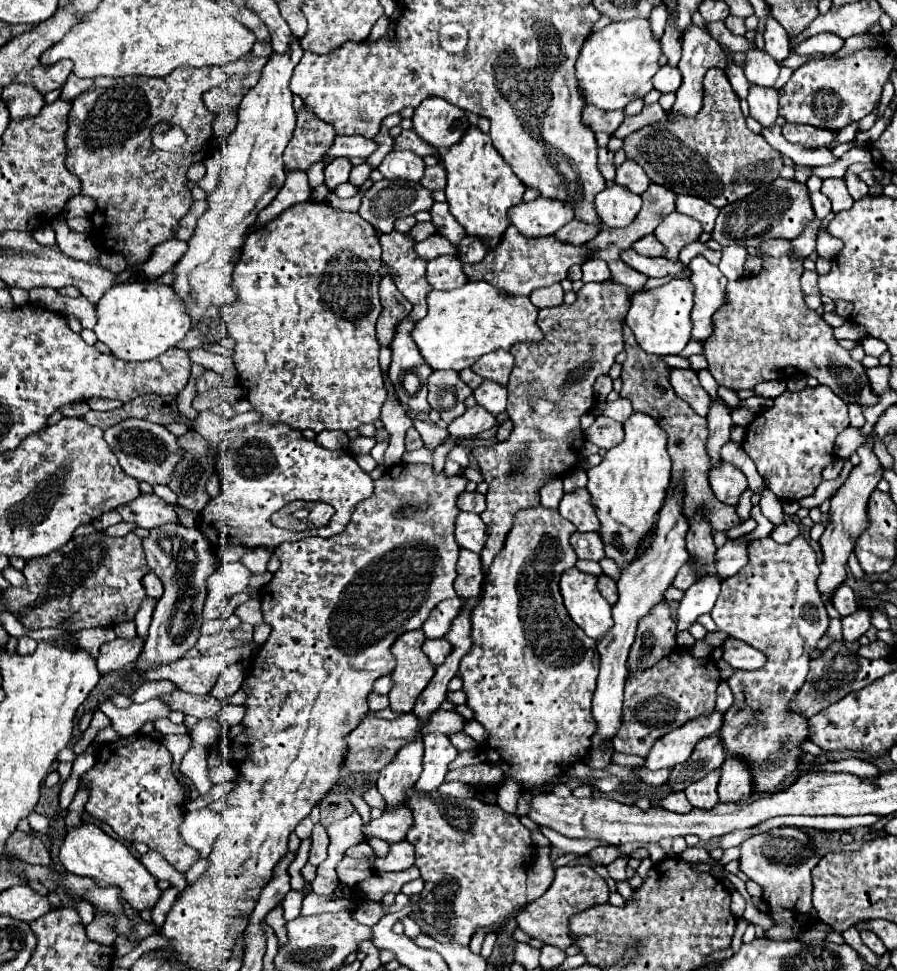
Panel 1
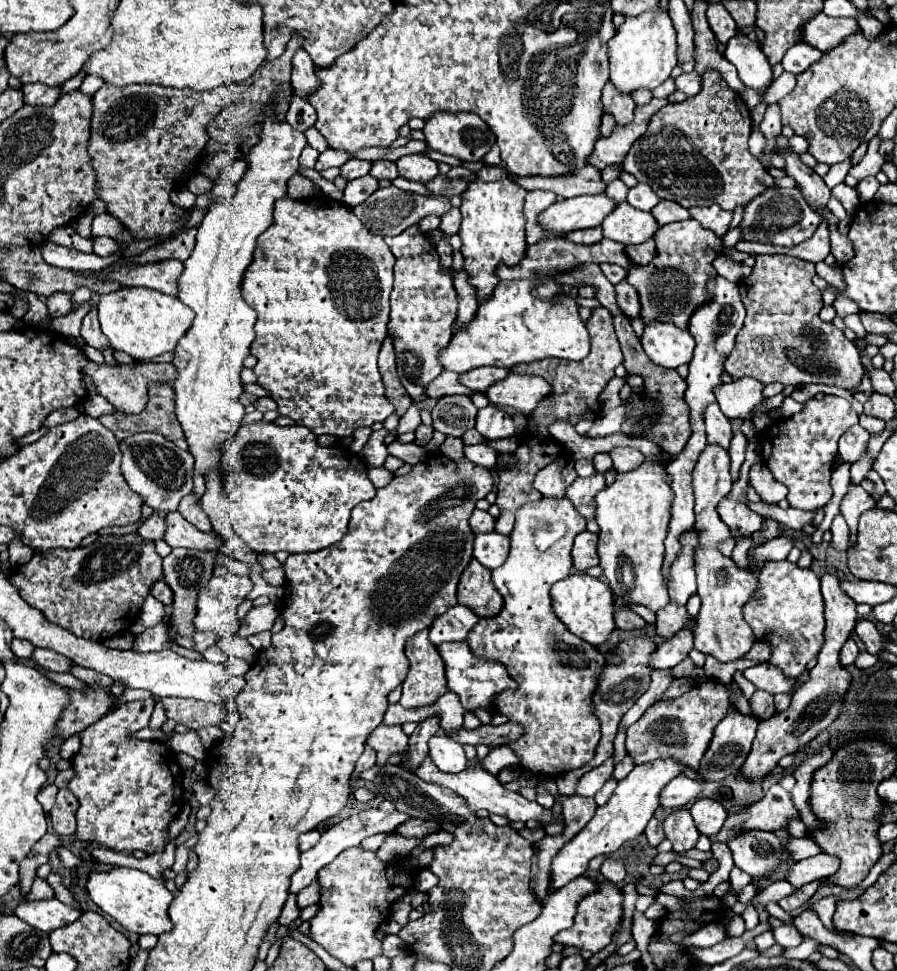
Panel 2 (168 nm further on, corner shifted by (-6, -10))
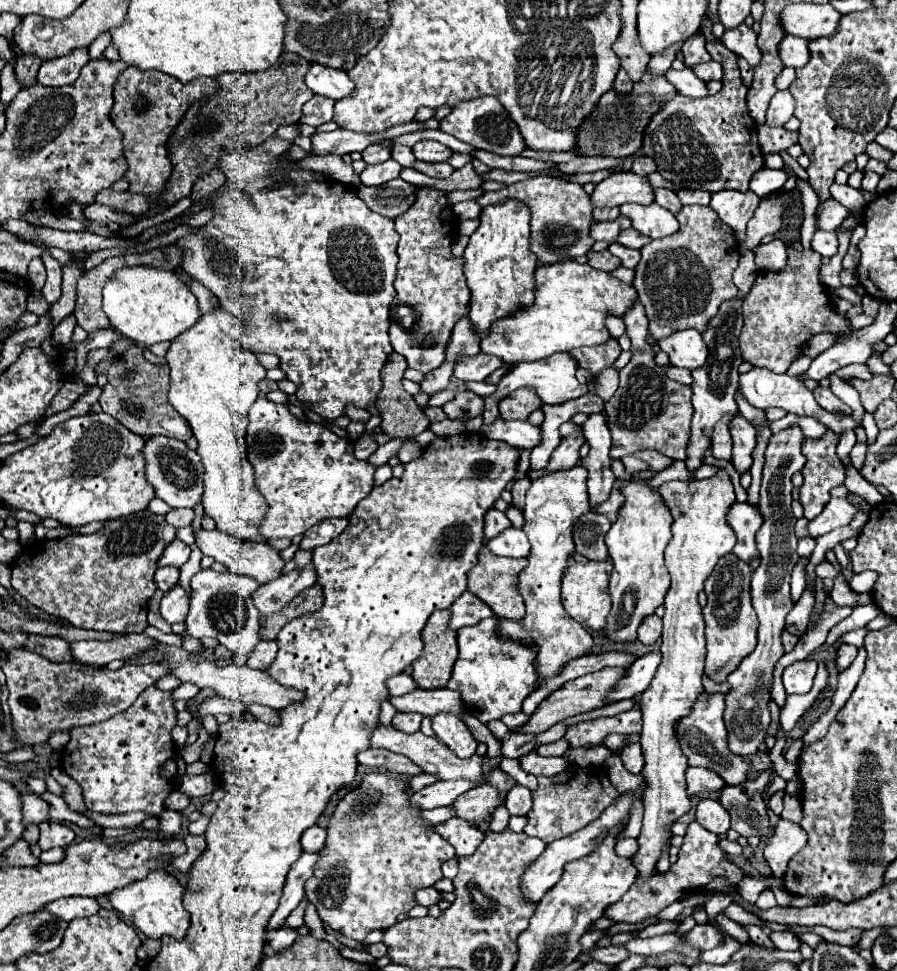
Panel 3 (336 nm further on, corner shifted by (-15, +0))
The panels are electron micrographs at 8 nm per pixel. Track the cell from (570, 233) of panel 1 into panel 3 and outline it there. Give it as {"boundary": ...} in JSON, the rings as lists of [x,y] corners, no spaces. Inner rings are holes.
{"boundary":[[[605,207],[605,209],[593,209],[593,221],[601,223],[601,221],[615,221],[619,217],[619,207]]]}

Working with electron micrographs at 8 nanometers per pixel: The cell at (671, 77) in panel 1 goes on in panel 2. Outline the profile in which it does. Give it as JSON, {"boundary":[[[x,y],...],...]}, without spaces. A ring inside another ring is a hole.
{"boundary":[[[696,71],[692,73],[682,73],[680,77],[676,77],[676,89],[684,91],[686,95],[698,95],[702,89],[702,77],[698,77]]]}

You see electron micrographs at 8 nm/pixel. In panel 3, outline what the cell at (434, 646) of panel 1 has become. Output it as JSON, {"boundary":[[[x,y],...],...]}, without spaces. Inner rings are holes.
{"boundary":[[[489,617],[489,619],[483,619],[483,623],[477,623],[475,627],[463,627],[457,631],[459,657],[453,667],[453,675],[447,683],[447,687],[461,693],[467,711],[473,717],[477,717],[481,723],[501,719],[505,713],[519,713],[523,699],[533,691],[533,683],[537,681],[537,673],[535,673],[535,665],[533,665],[535,649],[523,647],[523,645],[519,647],[519,643],[513,643],[513,641],[509,641],[509,643],[503,641],[495,633],[495,627],[497,627],[497,617]]]}

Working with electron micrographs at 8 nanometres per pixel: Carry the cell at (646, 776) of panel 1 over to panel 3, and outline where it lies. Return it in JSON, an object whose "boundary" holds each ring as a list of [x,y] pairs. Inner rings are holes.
{"boundary":[[[689,767],[685,779],[687,779],[687,795],[701,795],[701,793],[705,795],[725,787],[725,781],[715,771],[703,767]]]}

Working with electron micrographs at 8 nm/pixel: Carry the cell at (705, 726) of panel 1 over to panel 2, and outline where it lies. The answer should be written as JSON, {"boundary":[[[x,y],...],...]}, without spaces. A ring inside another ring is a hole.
{"boundary":[[[668,759],[668,761],[650,761],[650,763],[636,765],[628,773],[628,777],[624,777],[622,781],[618,781],[618,787],[614,789],[610,801],[606,805],[598,807],[596,813],[594,813],[594,817],[588,821],[588,825],[554,855],[552,865],[550,865],[550,889],[560,889],[568,881],[584,875],[588,871],[590,859],[594,859],[596,855],[612,853],[622,843],[626,843],[626,841],[638,837],[640,833],[644,833],[648,821],[652,819],[654,811],[660,805],[658,803],[660,791],[664,789],[664,785],[668,781],[672,781],[684,769],[686,767],[678,765],[674,759]]]}

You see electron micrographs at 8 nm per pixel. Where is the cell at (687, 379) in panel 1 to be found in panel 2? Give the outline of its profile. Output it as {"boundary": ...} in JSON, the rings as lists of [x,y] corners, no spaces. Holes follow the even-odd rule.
{"boundary":[[[718,403],[708,405],[704,413],[706,421],[706,433],[708,433],[708,443],[720,445],[722,449],[730,449],[730,441],[734,437],[734,429],[730,425],[730,419],[718,409]]]}

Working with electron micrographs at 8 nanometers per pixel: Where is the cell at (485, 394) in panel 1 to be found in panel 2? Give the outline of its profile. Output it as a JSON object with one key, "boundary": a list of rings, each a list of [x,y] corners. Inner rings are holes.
{"boundary":[[[512,371],[506,375],[506,379],[494,383],[486,391],[490,403],[514,407],[524,415],[530,415],[536,409],[536,405],[550,393],[552,393],[552,387],[542,377],[520,375]]]}

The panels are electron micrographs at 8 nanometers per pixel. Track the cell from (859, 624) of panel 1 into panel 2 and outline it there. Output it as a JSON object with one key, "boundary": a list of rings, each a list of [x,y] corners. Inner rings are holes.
{"boundary":[[[848,639],[840,651],[840,663],[844,667],[850,667],[856,661],[856,657],[858,657],[858,645],[854,639]]]}

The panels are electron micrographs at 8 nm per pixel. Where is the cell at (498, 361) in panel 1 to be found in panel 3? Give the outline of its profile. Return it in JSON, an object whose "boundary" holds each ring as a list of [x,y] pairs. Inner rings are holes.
{"boundary":[[[479,353],[477,357],[461,357],[457,367],[455,367],[455,377],[461,381],[485,381],[493,371],[503,367],[503,361],[493,357],[493,355],[483,355]]]}

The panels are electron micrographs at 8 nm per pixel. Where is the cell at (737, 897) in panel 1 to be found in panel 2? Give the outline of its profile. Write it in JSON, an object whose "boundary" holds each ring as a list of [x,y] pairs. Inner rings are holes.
{"boundary":[[[735,915],[730,923],[725,926],[726,932],[731,937],[741,936],[745,931],[745,923],[741,915]]]}

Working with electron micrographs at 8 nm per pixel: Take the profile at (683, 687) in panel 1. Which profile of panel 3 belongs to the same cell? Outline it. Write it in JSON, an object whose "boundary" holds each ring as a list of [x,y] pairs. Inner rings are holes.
{"boundary":[[[703,691],[703,695],[699,695],[699,699],[695,701],[695,707],[691,707],[691,715],[685,715],[675,725],[675,737],[679,739],[679,745],[689,765],[707,767],[715,771],[719,777],[723,777],[727,785],[739,785],[747,779],[749,765],[741,757],[733,755],[727,747],[727,729],[723,723],[723,711],[725,711],[725,693],[709,695],[707,691]]]}

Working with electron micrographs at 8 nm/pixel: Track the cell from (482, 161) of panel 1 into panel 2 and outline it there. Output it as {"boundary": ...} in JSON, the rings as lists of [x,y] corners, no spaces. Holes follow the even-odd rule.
{"boundary":[[[484,167],[478,171],[476,181],[472,181],[462,193],[464,203],[460,207],[462,211],[462,225],[460,225],[460,239],[462,239],[462,257],[464,267],[462,271],[468,273],[468,283],[476,289],[478,303],[484,303],[492,293],[494,285],[500,283],[496,277],[496,269],[500,263],[514,267],[522,261],[526,253],[526,235],[524,235],[524,195],[526,191],[520,185],[514,185],[514,181],[508,179],[508,171],[502,167]]]}

